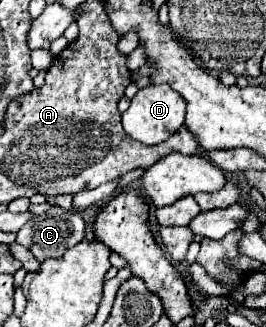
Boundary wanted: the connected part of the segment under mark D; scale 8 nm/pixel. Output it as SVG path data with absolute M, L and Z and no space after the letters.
M148 85L136 93L128 111L122 113L122 125L132 139L144 145L158 145L182 127L184 115L186 115L186 101L182 101L182 97L174 89L170 89L170 85Z

